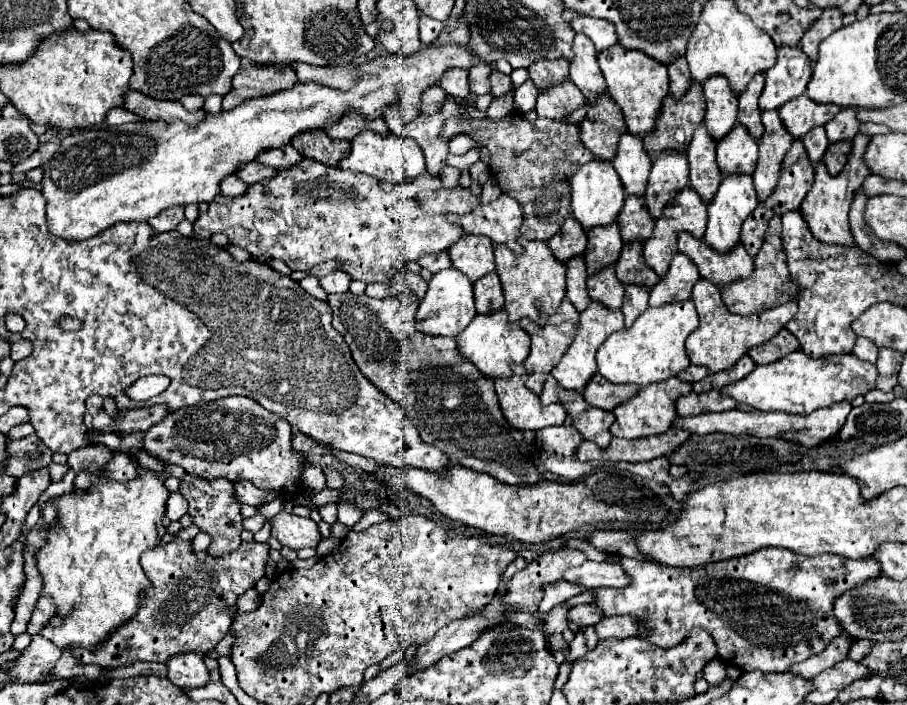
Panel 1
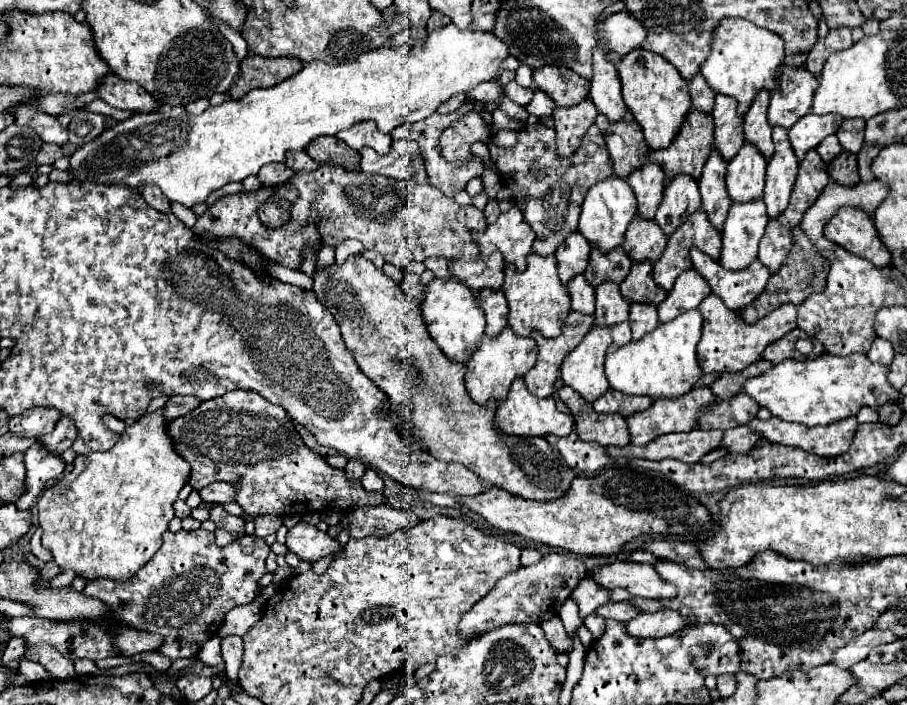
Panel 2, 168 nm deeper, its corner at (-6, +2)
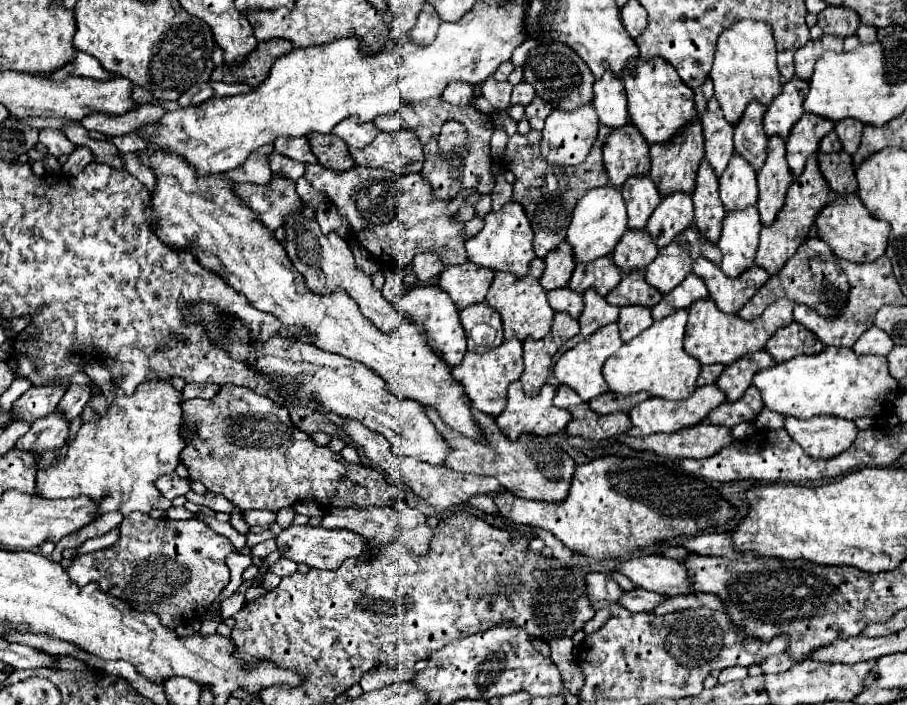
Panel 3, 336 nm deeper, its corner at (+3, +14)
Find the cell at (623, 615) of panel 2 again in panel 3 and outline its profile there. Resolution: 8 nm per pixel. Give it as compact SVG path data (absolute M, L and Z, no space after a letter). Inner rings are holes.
M631 590L627 594L623 594L621 598L621 606L625 606L627 610L653 610L657 608L657 602L661 602L661 594L653 594L653 592L647 592L647 590Z

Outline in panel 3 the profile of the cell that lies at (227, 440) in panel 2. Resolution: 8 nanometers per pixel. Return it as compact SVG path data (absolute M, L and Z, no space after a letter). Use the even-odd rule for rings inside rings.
M221 386L219 394L213 400L185 400L181 406L185 420L197 424L197 436L181 452L181 462L187 466L189 478L203 482L209 492L225 496L241 512L277 512L281 508L293 506L299 500L317 500L325 508L395 506L403 500L401 490L397 486L391 486L381 472L363 464L345 462L341 454L329 450L329 446L319 446L309 434L301 432L293 424L283 424L277 416L275 402L267 396L259 396L241 386Z

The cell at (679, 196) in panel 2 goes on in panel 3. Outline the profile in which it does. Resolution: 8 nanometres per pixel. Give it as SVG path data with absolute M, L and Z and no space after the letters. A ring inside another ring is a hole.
M671 194L661 200L657 210L647 222L647 232L657 244L665 248L677 234L687 230L693 224L693 202L689 194Z

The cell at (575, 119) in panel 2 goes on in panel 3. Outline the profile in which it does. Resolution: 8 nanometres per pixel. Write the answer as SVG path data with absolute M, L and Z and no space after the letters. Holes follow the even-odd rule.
M579 106L573 112L553 108L549 118L545 120L543 138L541 138L541 154L551 164L561 164L561 166L581 164L587 158L587 154L597 138L597 130L599 130L599 118L597 118L593 106Z

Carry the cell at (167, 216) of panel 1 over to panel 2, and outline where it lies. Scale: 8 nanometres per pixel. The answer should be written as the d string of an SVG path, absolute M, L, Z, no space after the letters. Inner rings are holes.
M144 186L142 190L144 200L158 212L170 212L170 200L162 194L162 190L158 186Z

